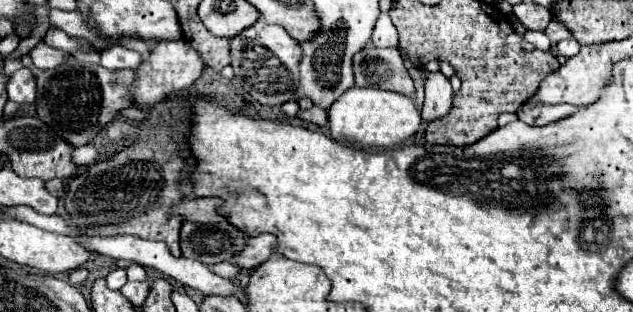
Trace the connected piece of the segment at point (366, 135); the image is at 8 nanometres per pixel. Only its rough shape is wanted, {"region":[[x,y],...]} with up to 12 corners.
{"region":[[351,88],[329,108],[331,138],[389,148],[421,124],[415,100]]}

